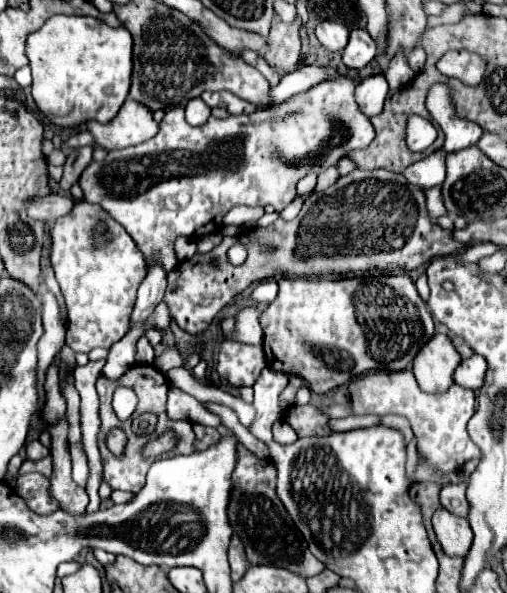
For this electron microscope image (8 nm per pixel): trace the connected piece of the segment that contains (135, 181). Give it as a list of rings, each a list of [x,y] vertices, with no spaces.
[[[337,79],[337,81],[325,81],[317,87],[311,87],[307,93],[299,93],[287,101],[283,101],[279,107],[273,107],[273,109],[261,109],[261,111],[255,111],[251,115],[229,115],[227,119],[215,119],[211,117],[205,125],[201,127],[191,127],[187,121],[185,121],[185,113],[183,113],[183,107],[171,107],[163,121],[159,123],[159,133],[151,139],[151,141],[145,141],[143,145],[135,145],[135,147],[127,147],[127,149],[119,149],[119,151],[111,151],[107,153],[107,157],[101,161],[101,163],[89,163],[87,169],[81,173],[79,177],[79,185],[85,193],[85,199],[89,203],[97,203],[101,205],[115,221],[119,221],[127,233],[133,237],[133,241],[137,243],[137,247],[141,249],[141,253],[147,257],[147,259],[155,259],[157,263],[161,263],[167,271],[171,271],[175,265],[177,265],[177,257],[175,257],[175,251],[173,251],[173,243],[179,235],[185,235],[185,237],[191,237],[191,239],[201,239],[209,233],[215,233],[223,227],[223,217],[227,215],[227,211],[235,205],[259,205],[259,207],[265,207],[265,205],[273,205],[275,211],[279,213],[285,205],[289,205],[295,197],[295,185],[301,177],[305,177],[309,171],[315,171],[315,173],[323,173],[327,167],[335,165],[343,155],[347,155],[347,151],[353,151],[353,149],[363,149],[367,147],[367,143],[371,143],[375,131],[371,127],[371,121],[361,115],[359,111],[359,105],[355,103],[355,85],[349,81],[349,79]]]

